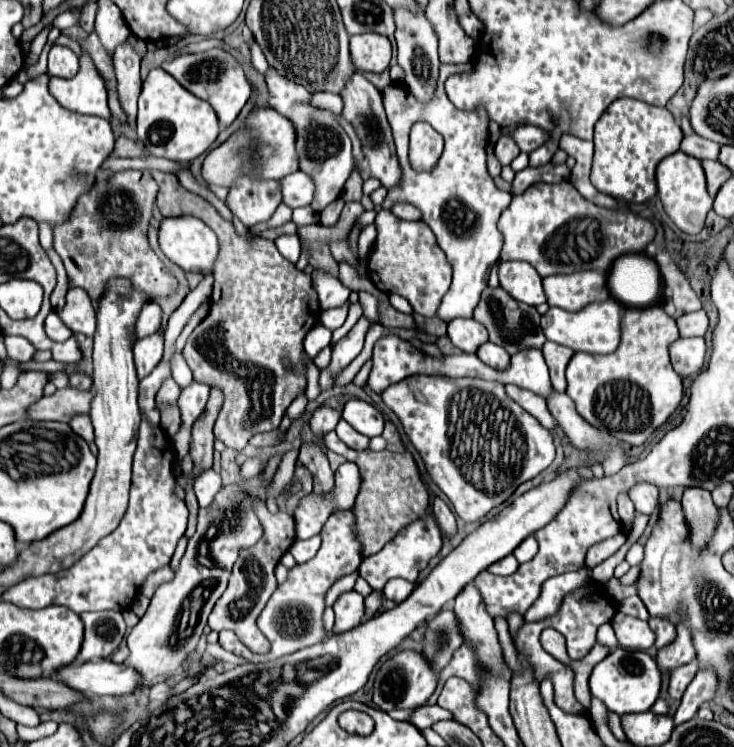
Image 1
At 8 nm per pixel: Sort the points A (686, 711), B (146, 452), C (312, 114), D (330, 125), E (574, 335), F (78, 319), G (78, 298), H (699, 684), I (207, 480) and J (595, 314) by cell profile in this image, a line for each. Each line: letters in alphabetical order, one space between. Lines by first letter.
A H
B
C D
E J
F G
I

